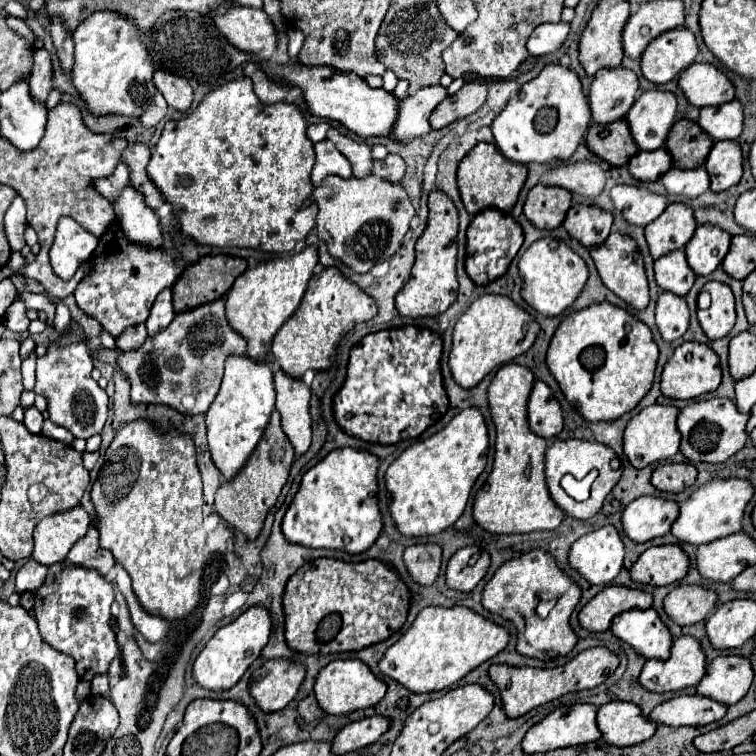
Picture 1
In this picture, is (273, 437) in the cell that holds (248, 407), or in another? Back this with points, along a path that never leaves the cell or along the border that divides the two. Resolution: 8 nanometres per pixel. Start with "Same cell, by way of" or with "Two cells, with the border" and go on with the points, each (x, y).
Two cells, with the border (222, 480), (232, 480), (246, 465), (252, 452), (260, 443), (266, 426), (275, 411)

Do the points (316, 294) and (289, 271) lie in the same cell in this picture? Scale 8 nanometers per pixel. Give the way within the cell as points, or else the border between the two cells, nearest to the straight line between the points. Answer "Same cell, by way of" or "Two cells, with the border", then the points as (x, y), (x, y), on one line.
Two cells, with the border (271, 353), (271, 345), (278, 330), (300, 307), (308, 287), (308, 282), (313, 274)

